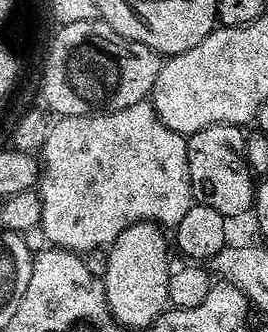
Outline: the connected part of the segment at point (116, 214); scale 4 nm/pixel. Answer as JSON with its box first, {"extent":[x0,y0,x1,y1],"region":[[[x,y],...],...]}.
{"extent":[36,101,195,253],"region":[[[150,101],[128,105],[128,109],[120,109],[119,111],[108,111],[92,115],[68,115],[59,118],[51,126],[48,141],[44,141],[42,146],[40,152],[40,178],[36,184],[37,193],[42,199],[40,231],[46,234],[47,240],[45,242],[55,247],[63,247],[65,251],[87,253],[86,251],[94,251],[97,247],[102,247],[101,249],[109,248],[110,244],[116,241],[116,237],[120,237],[120,233],[124,233],[124,229],[128,229],[128,225],[133,223],[157,223],[166,229],[177,227],[178,222],[184,218],[184,213],[188,213],[188,209],[195,204],[192,181],[188,177],[186,141],[187,136],[168,129],[168,125],[164,125],[164,121],[160,121],[153,102]]]}

